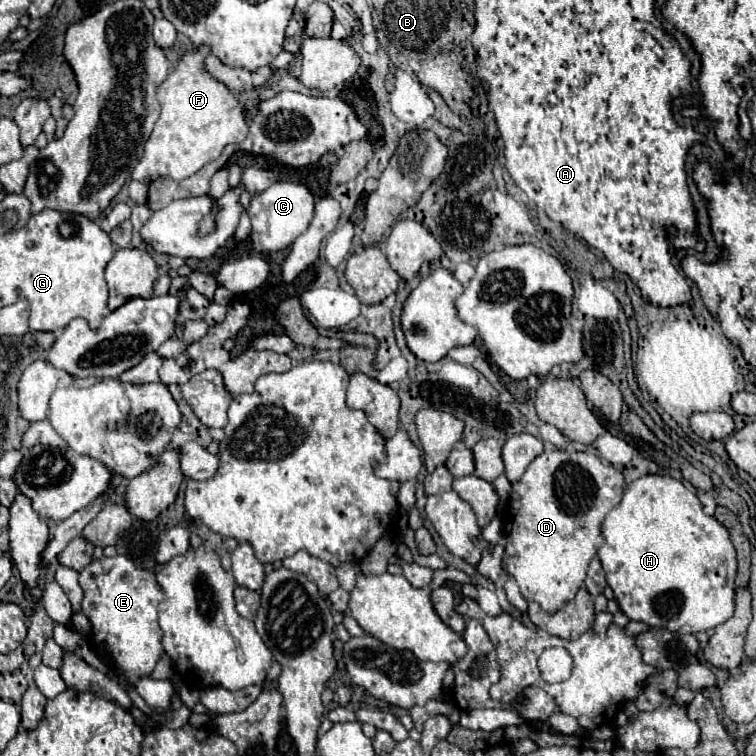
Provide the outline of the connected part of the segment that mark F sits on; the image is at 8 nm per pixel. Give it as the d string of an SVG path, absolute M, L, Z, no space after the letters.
M207 45L181 53L179 65L157 87L161 117L145 143L143 159L133 169L131 177L135 181L151 183L157 177L171 177L175 181L187 179L203 165L215 161L229 141L241 143L247 137L247 109L225 83L217 81L205 69L207 55Z

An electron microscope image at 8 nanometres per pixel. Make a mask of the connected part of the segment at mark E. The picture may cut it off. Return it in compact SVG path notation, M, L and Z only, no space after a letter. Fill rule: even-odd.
M115 555L115 557L101 557L93 559L81 573L79 573L79 585L83 589L83 603L81 611L91 623L93 639L103 635L103 655L113 665L117 665L123 671L123 679L131 685L135 685L141 677L149 677L155 669L157 661L163 655L163 631L159 631L157 623L157 605L163 601L163 589L159 583L155 583L155 573L141 569L135 565L130 557Z

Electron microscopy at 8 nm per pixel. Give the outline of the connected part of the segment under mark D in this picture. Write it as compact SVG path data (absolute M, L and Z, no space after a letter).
M563 449L543 451L537 455L521 481L513 483L509 497L509 517L505 519L505 553L507 553L507 573L515 577L519 589L527 601L535 601L549 615L559 611L569 603L577 589L587 577L587 567L603 545L601 525L607 511L619 505L625 491L623 473L611 465L603 465L597 455L589 453L567 453Z

